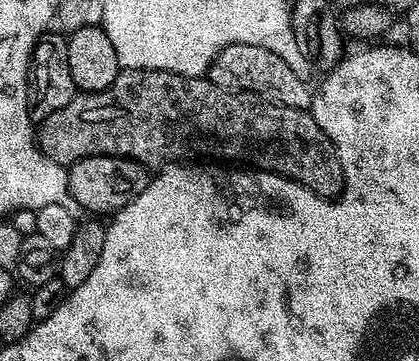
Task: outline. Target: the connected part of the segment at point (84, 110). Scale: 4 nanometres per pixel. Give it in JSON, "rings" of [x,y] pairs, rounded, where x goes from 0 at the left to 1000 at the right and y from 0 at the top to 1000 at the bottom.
{"rings":[[[284,194],[277,224],[258,247],[179,260],[177,274],[153,291],[153,302],[134,302],[134,313],[98,332],[86,363],[86,393],[115,435],[124,435],[124,446],[150,457],[179,452],[200,435],[241,429],[322,440],[358,468],[434,457],[446,446],[547,446],[558,457],[594,457],[618,474],[647,474],[680,496],[702,496],[778,551],[814,540],[826,518],[826,482],[797,393],[773,368],[737,305],[673,296],[594,252],[542,252],[492,213],[461,219],[408,197]]]}

